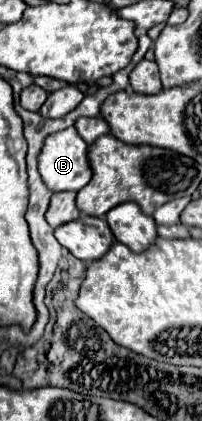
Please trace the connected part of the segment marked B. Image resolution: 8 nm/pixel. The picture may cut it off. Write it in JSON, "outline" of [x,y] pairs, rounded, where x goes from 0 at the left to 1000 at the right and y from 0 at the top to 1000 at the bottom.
{"outline":[[[361,299],[272,314],[223,328],[183,399],[252,456],[381,456],[391,447],[292,442],[421,442],[450,428],[450,399],[431,390],[431,342],[401,333]]]}

